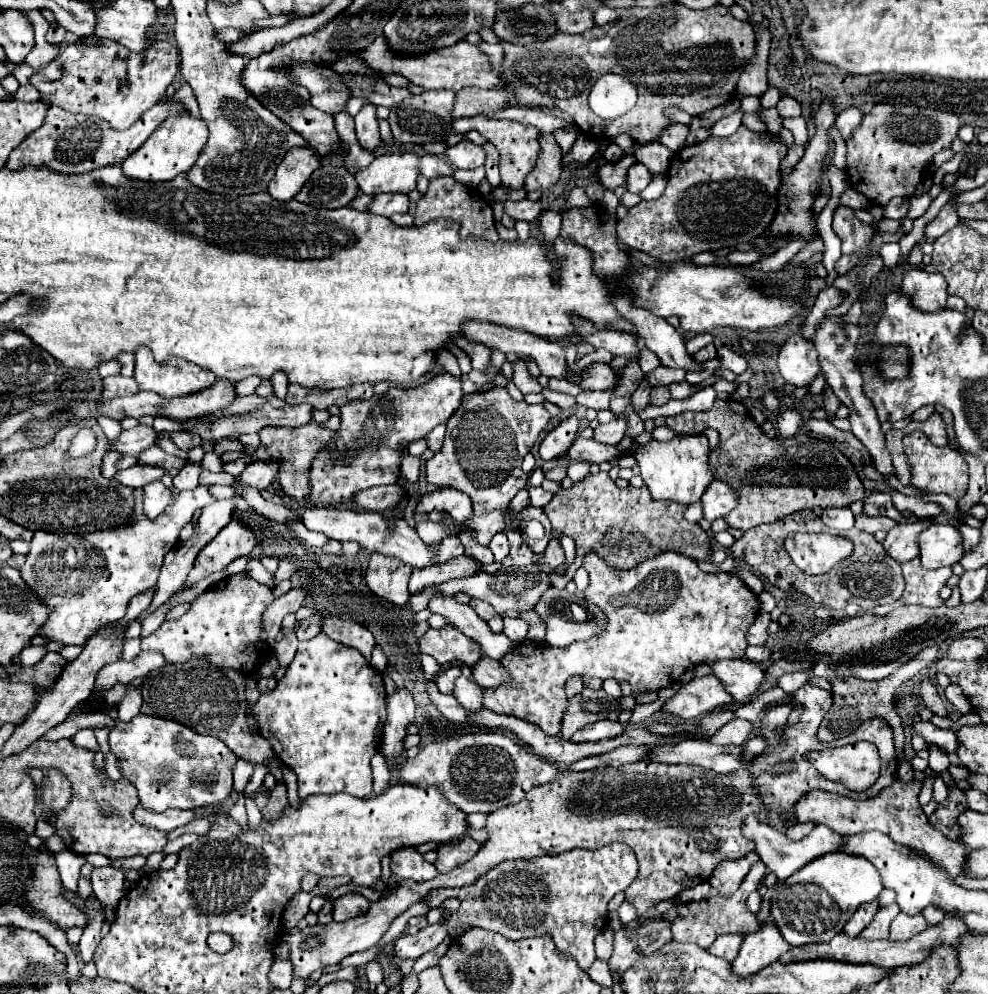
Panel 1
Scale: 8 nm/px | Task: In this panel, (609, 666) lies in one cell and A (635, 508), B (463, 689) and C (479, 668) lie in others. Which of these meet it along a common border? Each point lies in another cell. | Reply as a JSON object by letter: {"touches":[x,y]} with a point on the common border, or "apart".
{"A":{"touches":[635,564]},"B":{"touches":[481,697]},"C":{"touches":[503,680]}}

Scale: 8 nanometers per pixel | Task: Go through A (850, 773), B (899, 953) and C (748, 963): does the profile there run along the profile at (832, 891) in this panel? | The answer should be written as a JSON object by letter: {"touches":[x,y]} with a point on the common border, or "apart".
{"A":"apart","B":{"touches":[817,942]},"C":{"touches":[780,932]}}

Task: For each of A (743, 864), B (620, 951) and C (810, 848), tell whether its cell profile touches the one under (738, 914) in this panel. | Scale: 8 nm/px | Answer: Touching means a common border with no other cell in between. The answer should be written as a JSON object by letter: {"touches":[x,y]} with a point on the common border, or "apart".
{"A":{"touches":[739,886]},"B":{"touches":[670,926]},"C":{"touches":[764,864]}}

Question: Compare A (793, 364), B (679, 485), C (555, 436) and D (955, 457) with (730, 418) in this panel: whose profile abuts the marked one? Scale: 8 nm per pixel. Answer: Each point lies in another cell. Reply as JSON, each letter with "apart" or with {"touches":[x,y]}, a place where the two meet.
{"A":"apart","B":{"touches":[709,466]},"C":"apart","D":"apart"}

